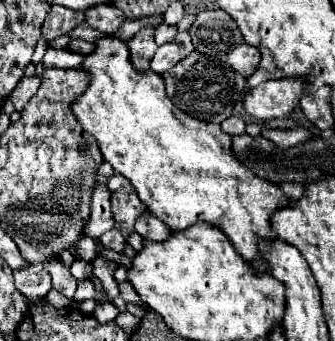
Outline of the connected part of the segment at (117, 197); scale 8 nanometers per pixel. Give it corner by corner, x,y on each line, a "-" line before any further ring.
115,173
106,182
110,190
110,204
112,204
112,214
116,222
116,230
128,240
134,234
134,224
136,220
146,214
146,206
138,200
138,192
134,192
130,180
126,180
121,174

